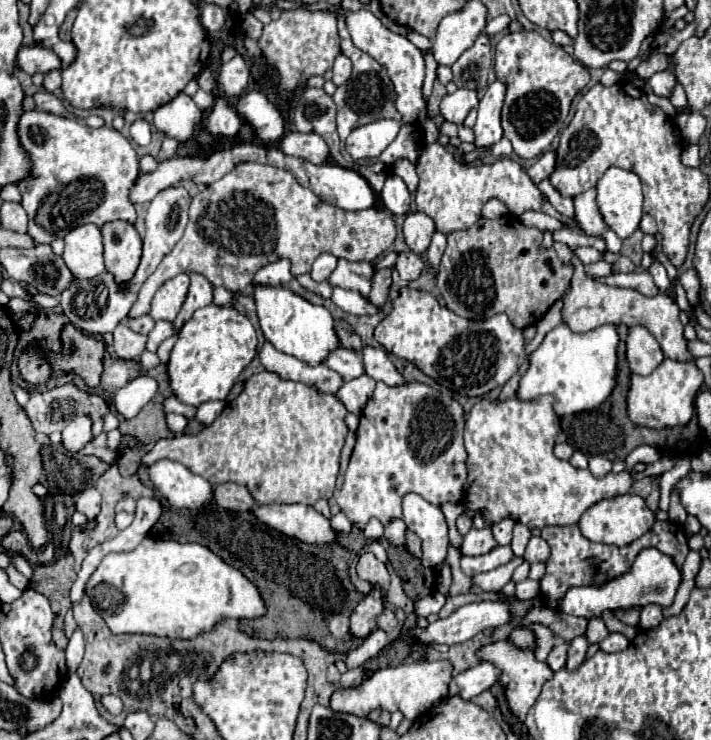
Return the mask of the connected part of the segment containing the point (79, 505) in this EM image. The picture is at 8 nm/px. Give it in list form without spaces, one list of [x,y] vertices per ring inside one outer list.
[[[94,487],[76,493],[74,501],[76,501],[76,511],[84,513],[88,519],[94,519],[100,513],[100,493]]]

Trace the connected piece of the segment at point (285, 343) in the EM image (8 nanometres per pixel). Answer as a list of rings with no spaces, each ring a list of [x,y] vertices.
[[[254,283],[254,301],[256,301],[260,327],[266,339],[280,353],[298,357],[308,365],[318,365],[326,359],[326,355],[332,349],[340,347],[340,341],[334,331],[334,319],[324,305],[314,305],[306,301],[290,287],[274,287],[274,285],[260,285],[260,283]]]

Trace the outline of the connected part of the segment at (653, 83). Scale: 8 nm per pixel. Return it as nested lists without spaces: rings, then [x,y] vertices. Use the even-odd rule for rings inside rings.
[[[666,69],[666,71],[658,71],[648,79],[648,85],[652,87],[652,91],[658,97],[672,97],[672,91],[676,87],[676,77]]]

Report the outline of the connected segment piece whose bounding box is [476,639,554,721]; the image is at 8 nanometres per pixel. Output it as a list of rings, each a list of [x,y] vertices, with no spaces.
[[[502,639],[502,641],[494,641],[494,643],[488,643],[488,645],[482,645],[476,651],[476,657],[484,659],[484,661],[488,661],[494,667],[500,669],[500,683],[502,683],[502,687],[506,691],[508,705],[510,705],[512,713],[520,721],[526,719],[526,713],[536,703],[536,699],[538,699],[538,695],[542,691],[542,685],[554,675],[554,671],[548,667],[548,663],[538,661],[534,657],[534,651],[522,651],[522,647],[514,647],[514,643],[510,643],[510,639]]]

